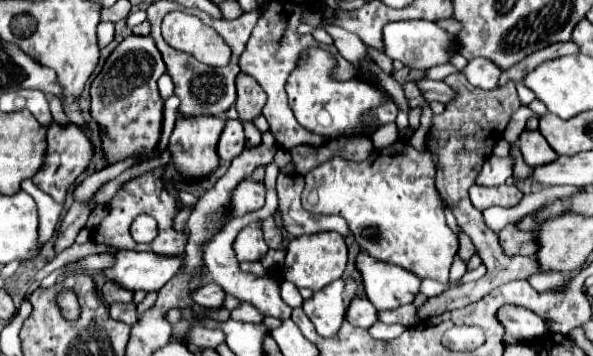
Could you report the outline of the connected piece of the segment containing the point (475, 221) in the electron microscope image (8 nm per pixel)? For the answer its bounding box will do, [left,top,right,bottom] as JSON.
[416,72,542,320]

